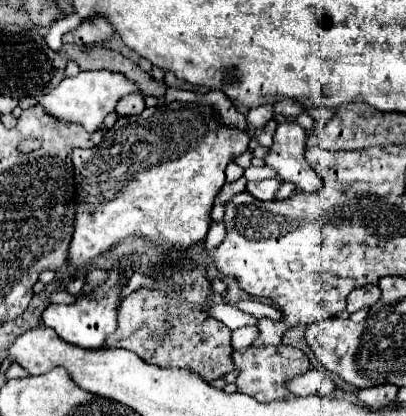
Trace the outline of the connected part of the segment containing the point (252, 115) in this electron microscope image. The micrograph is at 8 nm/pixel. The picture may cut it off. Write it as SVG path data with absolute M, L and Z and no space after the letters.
M261 105L261 107L249 109L247 113L247 121L255 129L263 129L271 117L273 117L273 105Z

